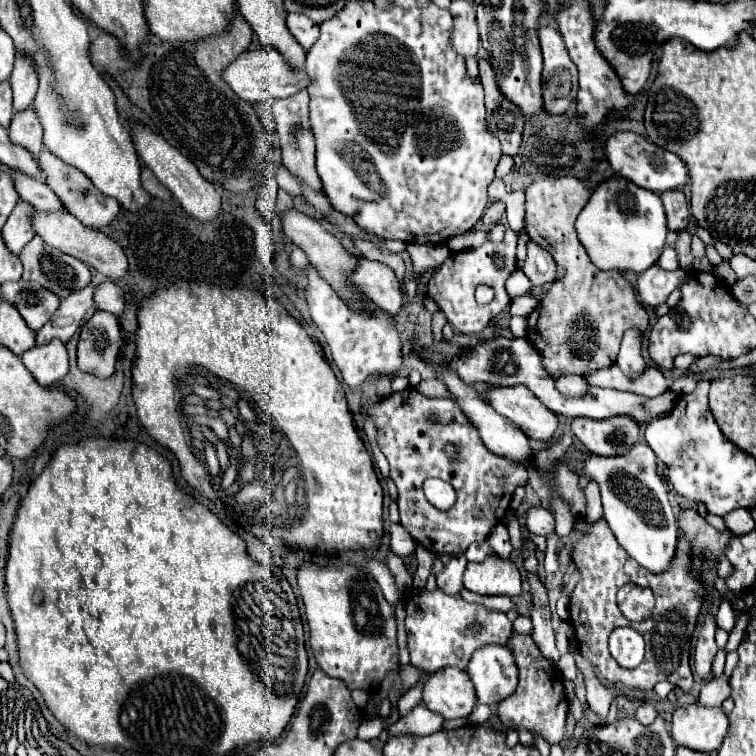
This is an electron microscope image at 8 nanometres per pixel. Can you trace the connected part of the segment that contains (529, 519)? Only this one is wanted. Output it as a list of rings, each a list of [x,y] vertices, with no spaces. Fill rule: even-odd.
[[[544,507],[526,509],[524,519],[526,519],[526,527],[528,527],[530,533],[536,533],[536,535],[542,535],[542,537],[554,533],[554,517]]]

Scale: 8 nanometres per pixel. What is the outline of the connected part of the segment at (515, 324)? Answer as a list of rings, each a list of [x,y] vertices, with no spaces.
[[[512,317],[510,319],[510,331],[514,333],[514,337],[524,337],[528,335],[528,325],[524,317]]]

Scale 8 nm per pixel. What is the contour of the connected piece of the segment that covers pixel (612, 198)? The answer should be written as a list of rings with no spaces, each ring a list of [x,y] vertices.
[[[612,177],[594,189],[576,219],[576,231],[594,265],[602,269],[644,273],[662,253],[666,239],[666,215],[658,195],[628,183],[628,179]]]

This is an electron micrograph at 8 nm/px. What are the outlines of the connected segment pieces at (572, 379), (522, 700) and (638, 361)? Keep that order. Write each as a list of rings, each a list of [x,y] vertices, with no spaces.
[[[570,373],[560,375],[558,381],[556,381],[556,385],[558,385],[558,389],[560,389],[562,393],[572,393],[572,395],[580,395],[582,389],[588,387],[586,381],[580,379],[580,375],[570,375]]]
[[[514,633],[508,641],[508,647],[516,659],[520,679],[518,679],[518,689],[508,699],[502,699],[496,705],[498,719],[508,729],[524,727],[532,733],[542,735],[548,743],[560,743],[566,733],[566,713],[568,713],[568,701],[564,697],[562,679],[554,673],[552,665],[544,659],[536,643],[532,643],[530,635]]]
[[[631,328],[624,333],[622,347],[620,347],[616,363],[630,377],[636,375],[636,373],[642,373],[642,369],[646,367],[646,363],[642,357],[642,337],[638,329]]]

